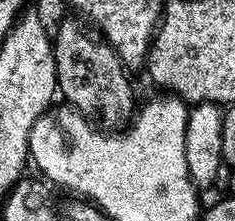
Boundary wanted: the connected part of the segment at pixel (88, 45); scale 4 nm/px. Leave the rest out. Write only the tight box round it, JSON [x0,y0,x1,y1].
[53,16,137,132]

